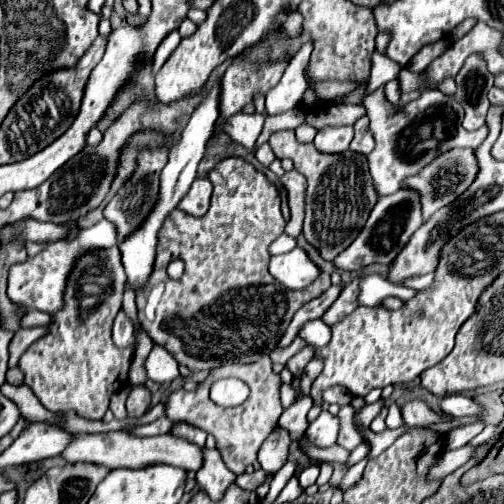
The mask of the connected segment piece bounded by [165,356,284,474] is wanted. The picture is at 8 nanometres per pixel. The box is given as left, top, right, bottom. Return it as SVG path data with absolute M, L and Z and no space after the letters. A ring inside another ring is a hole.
M263 356L261 360L257 360L253 364L229 364L229 366L215 368L211 372L211 376L205 382L201 382L195 392L187 392L187 390L173 392L167 400L165 414L169 420L185 420L185 422L213 434L217 440L217 450L221 450L221 456L223 456L227 468L233 470L235 474L241 474L241 472L245 472L245 468L249 464L259 468L257 450L263 444L263 440L273 431L284 410L280 401L280 386L281 378L271 370L269 356ZM229 376L241 378L243 382L247 382L247 386L251 388L251 394L249 394L247 402L243 402L239 406L223 408L209 398L209 386L213 380L229 378Z

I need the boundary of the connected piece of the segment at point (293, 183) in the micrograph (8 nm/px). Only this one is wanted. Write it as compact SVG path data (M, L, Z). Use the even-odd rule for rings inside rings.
M297 170L287 172L281 178L283 186L287 188L289 194L289 208L291 208L291 220L285 226L285 234L297 238L301 234L301 224L305 218L305 197L307 196L307 180Z

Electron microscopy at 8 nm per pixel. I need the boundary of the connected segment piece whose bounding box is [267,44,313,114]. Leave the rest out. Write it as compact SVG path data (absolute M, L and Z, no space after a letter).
M305 44L297 52L297 56L293 56L293 60L289 62L279 84L267 92L267 112L269 114L279 114L279 112L291 110L299 104L299 100L307 88L303 70L305 70L305 64L309 62L311 50L313 50L313 46Z

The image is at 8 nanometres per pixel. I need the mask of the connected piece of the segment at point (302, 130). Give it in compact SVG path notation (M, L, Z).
M303 122L295 132L297 132L297 140L299 142L313 142L313 138L317 134L317 130L311 124L307 124L307 122Z

